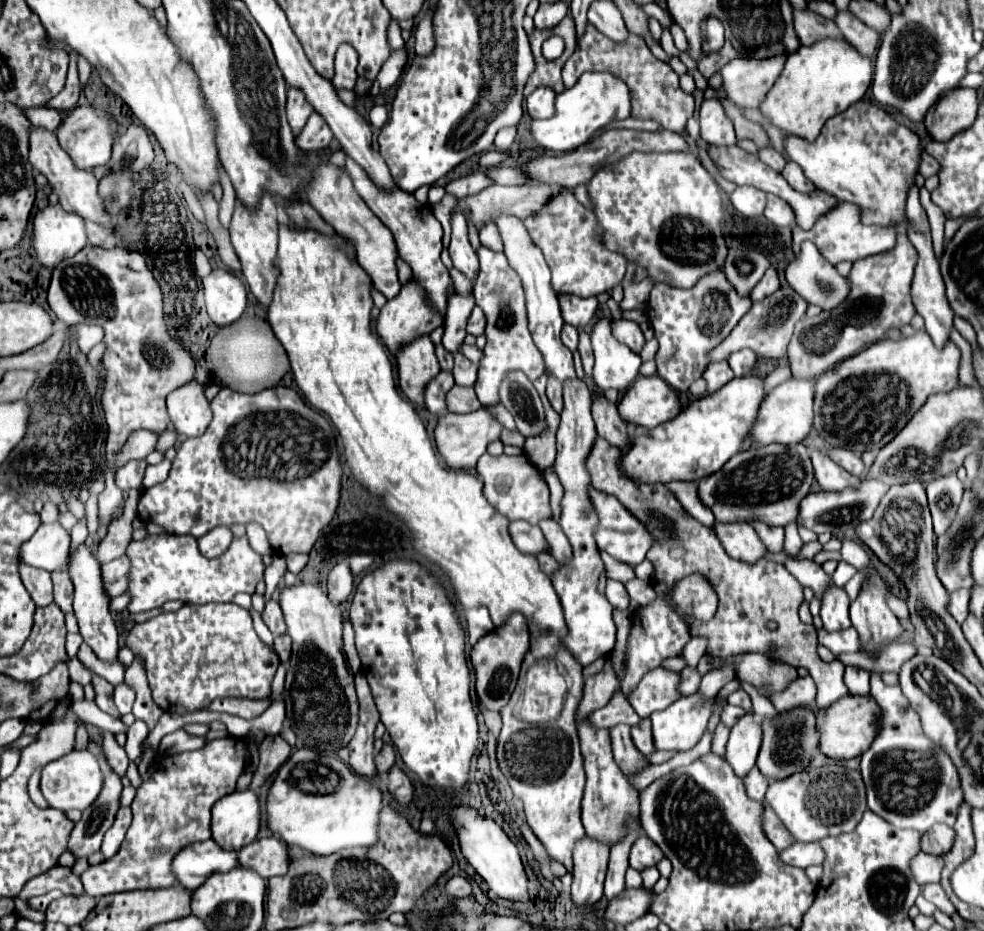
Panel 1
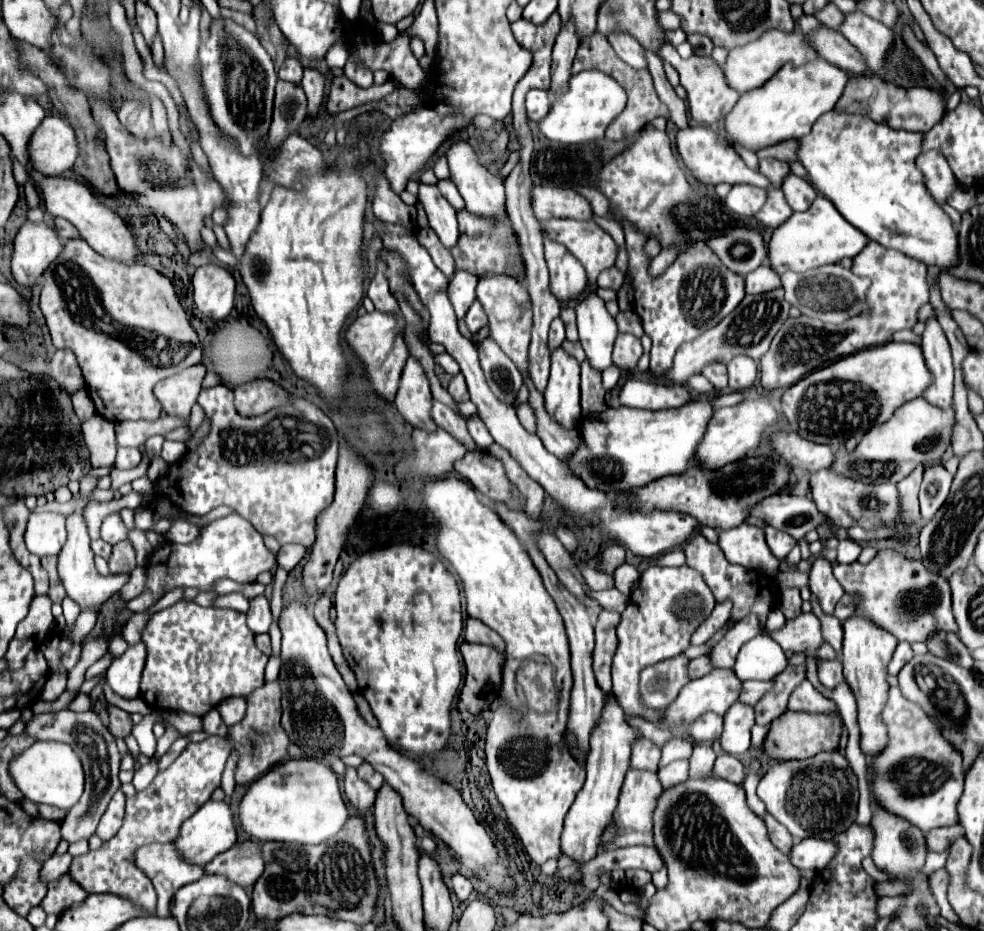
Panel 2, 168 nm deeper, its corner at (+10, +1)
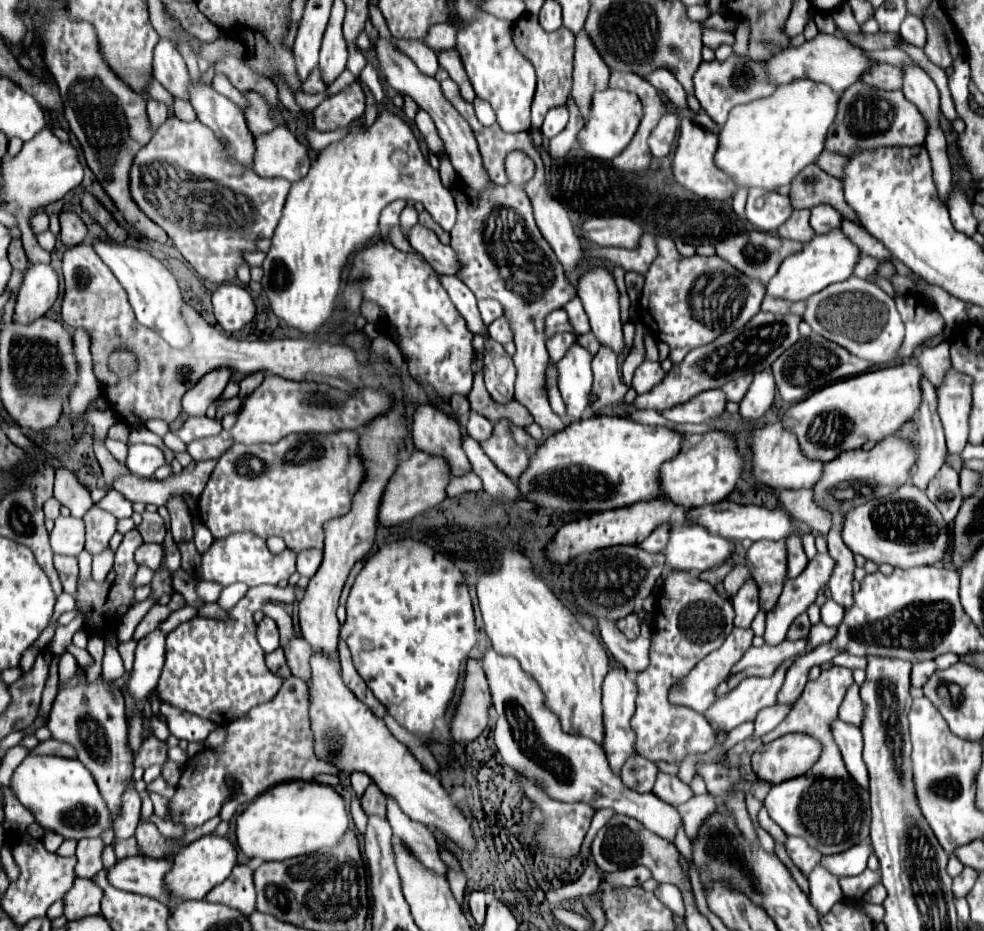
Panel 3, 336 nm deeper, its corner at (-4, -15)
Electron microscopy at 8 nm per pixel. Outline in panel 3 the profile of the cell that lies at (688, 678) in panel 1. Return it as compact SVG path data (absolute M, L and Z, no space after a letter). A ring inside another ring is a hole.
M800 638L800 640L784 640L778 646L764 644L760 648L754 648L754 646L748 648L746 654L730 670L730 676L722 684L718 684L716 694L722 696L730 692L748 676L772 676L778 670L778 664L798 658L800 654L806 652L806 646L808 646L808 640Z

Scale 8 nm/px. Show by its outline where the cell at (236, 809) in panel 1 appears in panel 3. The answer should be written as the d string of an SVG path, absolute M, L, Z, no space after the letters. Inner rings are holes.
M216 832L206 834L202 838L198 838L196 842L184 846L178 856L174 856L172 862L172 870L166 876L166 884L170 888L170 892L174 896L178 896L180 900L200 900L204 898L216 884L224 882L232 868L238 864L236 860L236 846L226 838L226 836L218 836Z

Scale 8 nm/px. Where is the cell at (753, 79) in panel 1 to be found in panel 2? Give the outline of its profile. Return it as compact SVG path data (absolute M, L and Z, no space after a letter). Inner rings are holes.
M768 30L760 36L760 40L744 46L744 48L734 48L730 50L730 56L724 64L724 72L728 78L728 84L732 88L736 88L738 92L748 92L752 88L758 88L760 84L764 84L764 80L772 78L774 72L784 66L786 62L792 62L794 66L802 66L806 62L816 60L818 54L812 46L808 46L808 36L802 30L794 30L794 32L780 32L780 30Z

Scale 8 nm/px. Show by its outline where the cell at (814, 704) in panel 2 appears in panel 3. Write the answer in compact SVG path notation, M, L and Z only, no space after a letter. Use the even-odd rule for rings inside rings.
M836 718L830 728L832 728L834 740L836 740L836 744L838 744L842 756L844 756L844 762L846 762L846 768L848 768L850 776L860 786L868 788L868 772L866 772L866 764L862 760L864 740L862 740L860 728L854 726L854 724L846 724L840 718Z

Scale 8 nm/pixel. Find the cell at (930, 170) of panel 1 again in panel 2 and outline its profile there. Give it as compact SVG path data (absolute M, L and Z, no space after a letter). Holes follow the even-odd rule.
M926 150L916 158L918 168L924 172L926 186L938 204L946 204L946 200L958 188L958 180L948 166L948 160L938 150Z

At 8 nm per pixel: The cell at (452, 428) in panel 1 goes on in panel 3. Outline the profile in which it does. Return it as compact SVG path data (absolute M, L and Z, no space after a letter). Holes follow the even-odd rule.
M416 450L408 460L404 460L396 474L390 478L386 492L382 496L380 512L378 512L378 524L380 526L394 526L402 524L406 520L412 520L420 512L434 508L446 498L446 486L450 484L450 464L444 456L432 456L426 452Z

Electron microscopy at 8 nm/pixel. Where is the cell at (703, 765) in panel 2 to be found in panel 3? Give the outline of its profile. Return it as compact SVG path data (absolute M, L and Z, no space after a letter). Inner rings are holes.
M710 794L692 796L686 804L678 806L678 812L684 820L684 828L688 838L694 838L698 832L698 826L704 822L706 816L710 816L716 810L716 800Z

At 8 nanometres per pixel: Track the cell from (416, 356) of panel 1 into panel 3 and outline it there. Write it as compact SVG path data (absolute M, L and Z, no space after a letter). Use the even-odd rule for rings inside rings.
M428 402L416 406L412 416L412 438L418 450L444 456L450 462L452 476L470 470L470 462L460 446L458 422Z

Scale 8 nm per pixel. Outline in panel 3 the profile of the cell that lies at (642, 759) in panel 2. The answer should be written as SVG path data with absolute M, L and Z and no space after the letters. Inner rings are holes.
M658 772L652 792L660 800L664 800L664 802L668 802L672 806L680 806L682 802L686 802L686 800L690 800L694 796L688 784L684 784L678 776L672 776L672 774L666 774L666 772Z

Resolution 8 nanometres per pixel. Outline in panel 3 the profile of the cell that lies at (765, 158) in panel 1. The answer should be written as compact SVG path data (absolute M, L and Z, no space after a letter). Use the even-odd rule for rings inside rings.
M816 164L806 166L802 172L798 172L798 176L794 176L790 182L788 198L792 208L814 208L818 204L830 204L846 218L858 222L850 206L844 202L840 180L828 176Z

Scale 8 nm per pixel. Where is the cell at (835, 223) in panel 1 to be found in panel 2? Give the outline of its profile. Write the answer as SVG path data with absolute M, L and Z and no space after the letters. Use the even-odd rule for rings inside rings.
M818 196L806 212L794 212L794 216L790 216L782 226L774 230L770 238L768 264L780 276L786 270L802 274L806 270L820 268L824 264L836 264L846 256L854 258L866 244L868 244L868 238L858 228L854 228L836 210L836 206L830 200L826 200L824 196Z

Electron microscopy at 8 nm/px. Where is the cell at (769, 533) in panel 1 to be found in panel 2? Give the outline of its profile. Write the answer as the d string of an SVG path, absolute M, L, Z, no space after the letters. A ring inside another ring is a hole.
M766 526L764 532L766 532L766 542L768 542L772 554L774 554L778 560L786 558L786 554L788 554L788 552L794 548L794 544L796 544L796 540L794 540L792 536L788 536L786 532L780 532L780 530L772 528L772 526Z

